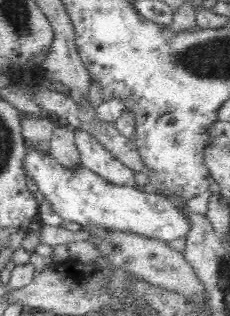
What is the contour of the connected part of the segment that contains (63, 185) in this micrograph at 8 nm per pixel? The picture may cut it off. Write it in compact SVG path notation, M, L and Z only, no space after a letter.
M28 147L24 166L28 177L36 183L54 213L60 215L64 222L74 221L87 229L113 229L122 234L135 234L140 238L160 240L166 244L187 239L188 231L192 229L190 218L163 194L146 193L138 186L110 184L86 168L80 171L64 169L57 165L50 153L42 155L31 147Z

